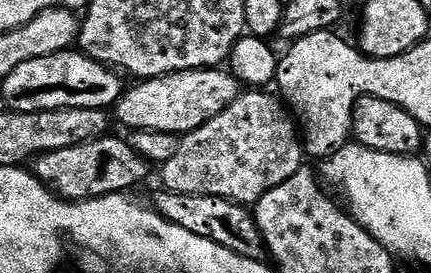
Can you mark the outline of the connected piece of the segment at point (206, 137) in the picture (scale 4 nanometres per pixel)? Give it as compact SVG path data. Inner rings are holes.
M249 90L239 94L219 116L184 135L178 157L162 165L162 187L172 194L219 196L253 206L268 190L283 184L301 170L305 153L296 119L276 95L273 97L267 93L265 90Z

